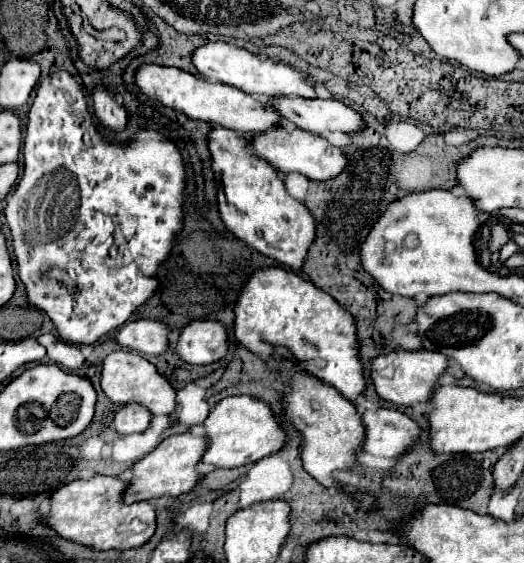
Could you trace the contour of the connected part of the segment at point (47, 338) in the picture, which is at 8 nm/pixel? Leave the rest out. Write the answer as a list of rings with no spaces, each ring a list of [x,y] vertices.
[[[51,333],[39,335],[37,341],[39,341],[39,345],[43,345],[47,349],[47,361],[49,363],[57,363],[59,367],[65,367],[69,371],[77,371],[85,361],[83,349],[75,343],[65,343]]]

